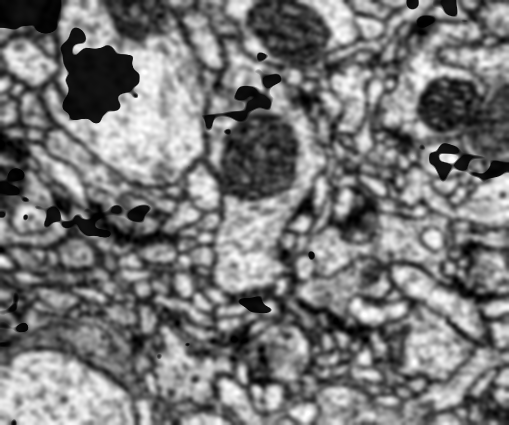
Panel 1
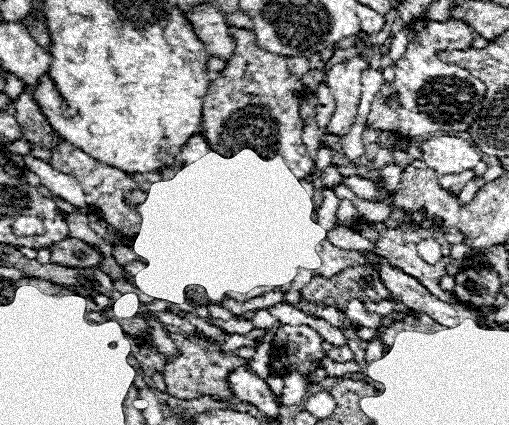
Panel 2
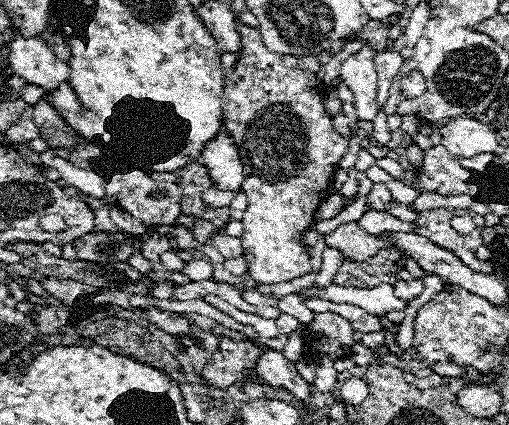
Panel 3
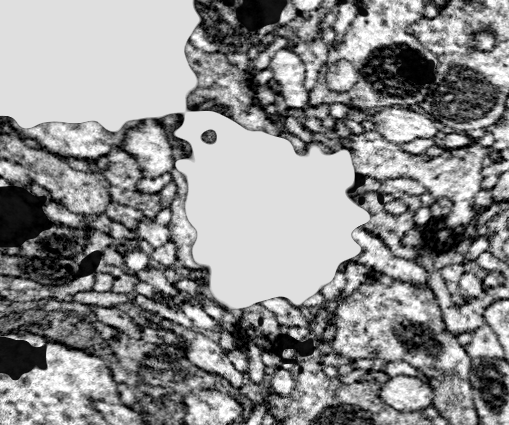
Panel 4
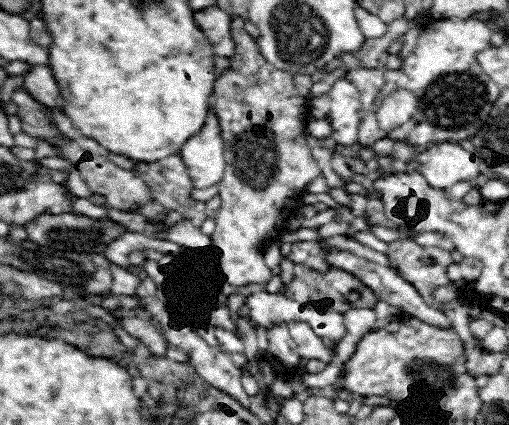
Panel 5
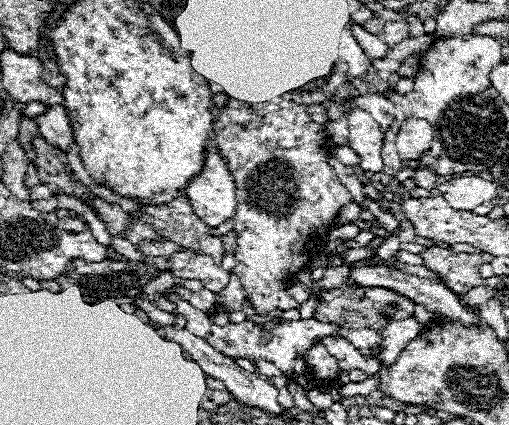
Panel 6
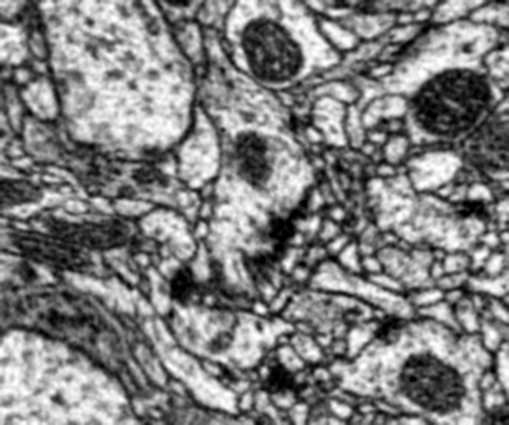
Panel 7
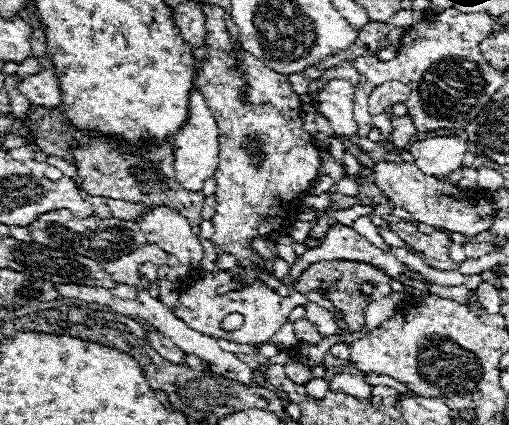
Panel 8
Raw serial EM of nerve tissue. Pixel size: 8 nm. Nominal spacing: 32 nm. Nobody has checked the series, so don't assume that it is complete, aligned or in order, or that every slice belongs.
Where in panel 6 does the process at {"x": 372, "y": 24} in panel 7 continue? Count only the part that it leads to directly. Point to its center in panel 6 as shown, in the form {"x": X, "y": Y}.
{"x": 391, "y": 33}

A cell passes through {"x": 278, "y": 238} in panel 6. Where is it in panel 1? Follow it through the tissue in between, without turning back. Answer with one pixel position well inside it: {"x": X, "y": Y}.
{"x": 266, "y": 152}

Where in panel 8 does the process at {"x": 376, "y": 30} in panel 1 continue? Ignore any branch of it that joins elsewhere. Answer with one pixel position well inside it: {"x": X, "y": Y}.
{"x": 350, "y": 10}

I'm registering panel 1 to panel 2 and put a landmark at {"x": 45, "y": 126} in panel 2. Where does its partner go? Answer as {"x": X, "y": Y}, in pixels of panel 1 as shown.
{"x": 45, "y": 115}

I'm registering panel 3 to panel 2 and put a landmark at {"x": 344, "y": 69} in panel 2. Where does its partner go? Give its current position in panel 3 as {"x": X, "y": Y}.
{"x": 357, "y": 61}

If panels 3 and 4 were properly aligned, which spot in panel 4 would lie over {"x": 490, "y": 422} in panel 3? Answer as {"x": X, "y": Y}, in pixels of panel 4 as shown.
{"x": 422, "y": 416}

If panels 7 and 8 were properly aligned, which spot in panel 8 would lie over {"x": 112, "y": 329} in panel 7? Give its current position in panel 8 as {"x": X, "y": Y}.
{"x": 122, "y": 325}

